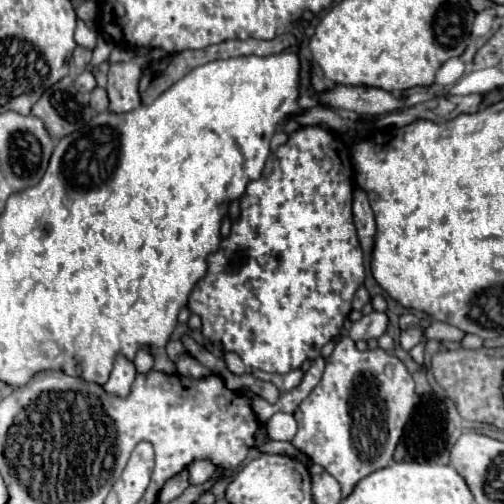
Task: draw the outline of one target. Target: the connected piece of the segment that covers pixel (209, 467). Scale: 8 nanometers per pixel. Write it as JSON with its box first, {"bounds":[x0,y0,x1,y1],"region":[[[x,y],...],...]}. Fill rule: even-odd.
{"bounds":[189,459,215,485],"region":[[[197,459],[197,461],[193,461],[193,463],[189,465],[191,485],[205,483],[213,473],[215,473],[215,465],[209,463],[209,459]]]}

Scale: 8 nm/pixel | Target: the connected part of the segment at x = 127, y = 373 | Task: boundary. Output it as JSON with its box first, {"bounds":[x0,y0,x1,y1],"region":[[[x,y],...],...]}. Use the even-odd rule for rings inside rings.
{"bounds":[103,355,137,397],"region":[[[117,355],[115,363],[113,363],[113,371],[111,371],[107,383],[103,385],[103,389],[113,393],[113,395],[125,397],[129,393],[129,389],[131,389],[131,383],[133,383],[135,375],[137,375],[137,371],[135,371],[133,361],[125,359],[123,355]]]}

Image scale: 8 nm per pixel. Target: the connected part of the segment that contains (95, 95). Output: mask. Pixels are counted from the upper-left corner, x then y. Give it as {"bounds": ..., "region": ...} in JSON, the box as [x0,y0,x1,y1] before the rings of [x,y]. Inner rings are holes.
{"bounds":[89,87,109,113],"region":[[[95,87],[95,89],[91,91],[91,101],[89,101],[89,105],[91,105],[91,109],[93,109],[93,111],[97,111],[97,113],[107,111],[107,107],[109,107],[107,91],[105,91],[103,87]]]}

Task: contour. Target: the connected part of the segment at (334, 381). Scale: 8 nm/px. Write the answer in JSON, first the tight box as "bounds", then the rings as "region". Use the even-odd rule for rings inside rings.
{"bounds":[291,337,415,495],"region":[[[341,337],[327,359],[321,381],[295,411],[299,431],[291,443],[331,473],[343,493],[349,495],[361,477],[391,463],[395,445],[415,405],[413,377],[395,355],[381,347],[359,351],[353,339]]]}

